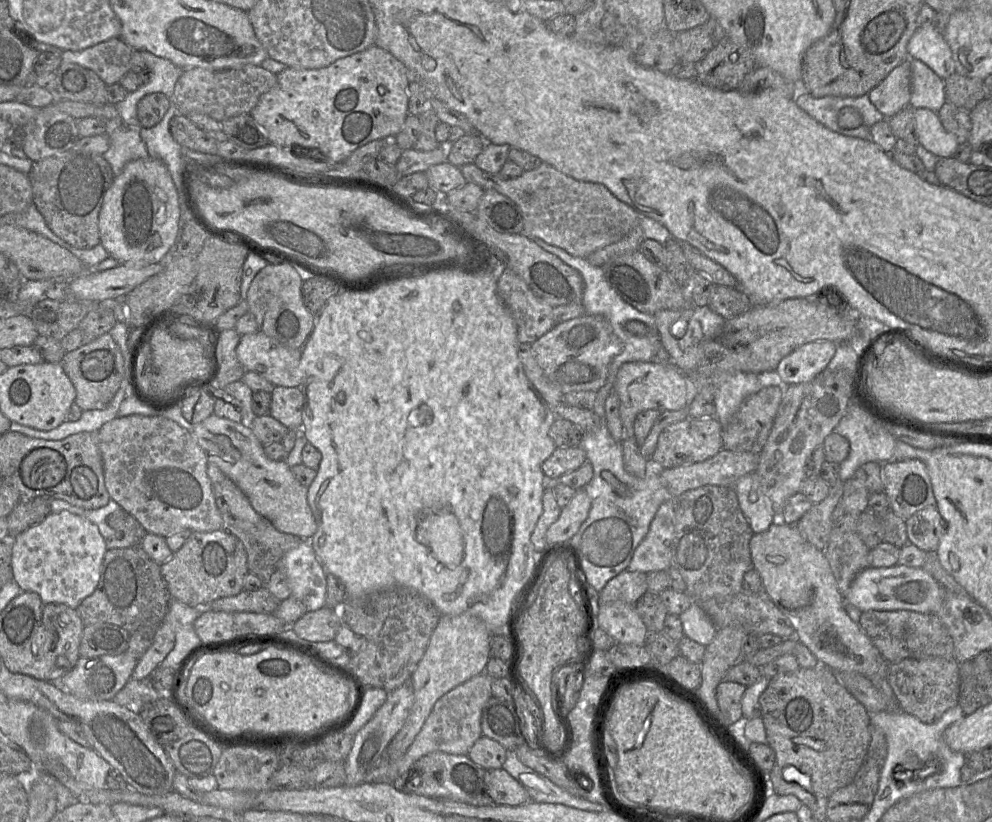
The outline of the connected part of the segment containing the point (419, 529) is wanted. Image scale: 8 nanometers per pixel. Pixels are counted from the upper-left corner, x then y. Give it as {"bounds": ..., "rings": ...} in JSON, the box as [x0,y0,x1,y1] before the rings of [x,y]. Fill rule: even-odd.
{"bounds":[416,510,464,568],"rings":[[[450,510],[432,511],[416,526],[416,539],[427,546],[433,557],[448,568],[457,567],[464,556],[464,540],[456,515]]]}

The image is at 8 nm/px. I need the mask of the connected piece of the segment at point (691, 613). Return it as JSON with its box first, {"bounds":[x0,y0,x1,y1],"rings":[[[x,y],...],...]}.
{"bounds":[678,602,718,647],"rings":[[[693,602],[678,617],[682,623],[685,637],[705,647],[713,641],[718,629],[699,603]]]}

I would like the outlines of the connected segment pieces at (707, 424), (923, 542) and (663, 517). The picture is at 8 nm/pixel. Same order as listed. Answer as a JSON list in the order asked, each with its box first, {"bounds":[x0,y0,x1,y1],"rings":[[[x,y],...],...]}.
[{"bounds":[651,417,723,469],"rings":[[[688,417],[669,425],[661,432],[651,458],[665,469],[703,462],[715,456],[723,448],[722,430],[723,426],[716,417]]]},{"bounds":[905,507,947,554],"rings":[[[925,507],[905,521],[908,542],[928,554],[935,554],[947,524],[936,507]]]},{"bounds":[626,499,675,573],"rings":[[[674,499],[660,505],[626,570],[651,573],[671,567],[675,535]]]}]

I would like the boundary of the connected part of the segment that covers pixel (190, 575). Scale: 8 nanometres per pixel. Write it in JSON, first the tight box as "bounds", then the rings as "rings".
{"bounds":[161,529,248,607],"rings":[[[224,529],[192,532],[182,547],[161,565],[172,600],[190,607],[209,605],[219,598],[237,595],[244,590],[244,577],[248,572],[243,543]]]}

